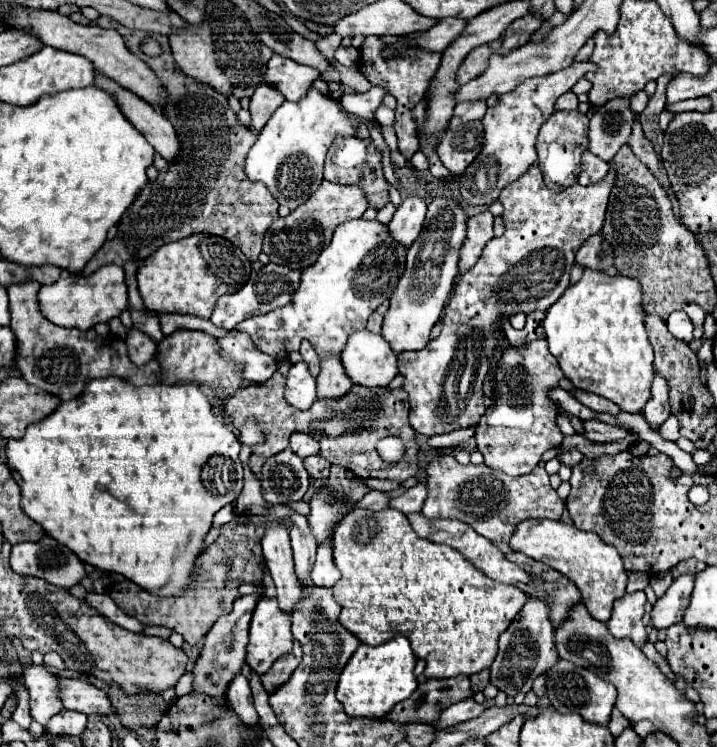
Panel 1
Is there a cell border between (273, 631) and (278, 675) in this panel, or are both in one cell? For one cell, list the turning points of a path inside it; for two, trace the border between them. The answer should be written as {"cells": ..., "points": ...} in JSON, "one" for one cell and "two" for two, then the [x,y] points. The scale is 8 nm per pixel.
{"cells":"two","points":[[261,676],[265,675],[279,658],[291,653],[295,641]]}

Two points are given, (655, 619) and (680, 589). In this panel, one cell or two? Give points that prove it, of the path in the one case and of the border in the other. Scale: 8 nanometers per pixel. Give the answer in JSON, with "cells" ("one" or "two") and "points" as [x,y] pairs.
{"cells":"one","points":[[673,607]]}

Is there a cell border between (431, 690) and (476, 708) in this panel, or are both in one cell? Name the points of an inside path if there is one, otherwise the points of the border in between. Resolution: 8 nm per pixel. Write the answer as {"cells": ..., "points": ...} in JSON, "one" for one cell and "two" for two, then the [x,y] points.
{"cells":"two","points":[[433,725],[440,718],[442,711],[446,709],[446,707],[449,707],[451,704],[458,703],[458,701],[469,699],[472,696]]}

